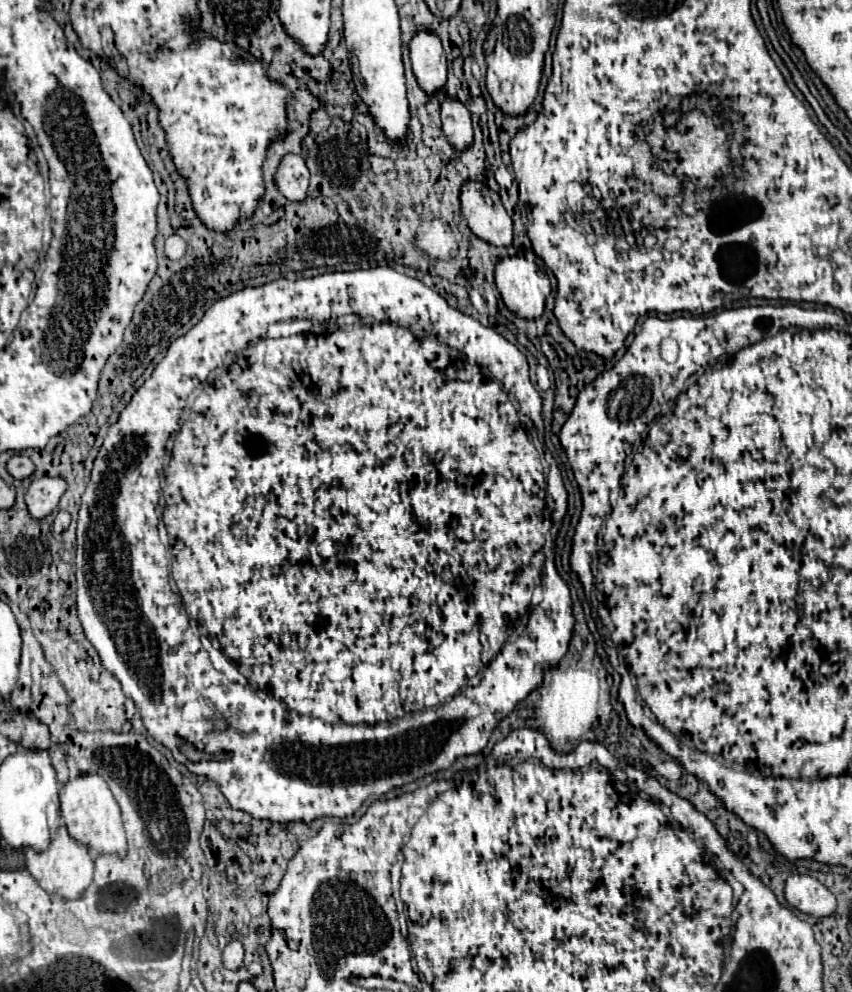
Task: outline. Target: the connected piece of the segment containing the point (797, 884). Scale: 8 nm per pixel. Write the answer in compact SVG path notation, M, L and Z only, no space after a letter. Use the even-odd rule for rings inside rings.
M794 874L786 880L786 902L792 908L798 908L804 914L822 918L830 916L836 910L834 894L812 876Z

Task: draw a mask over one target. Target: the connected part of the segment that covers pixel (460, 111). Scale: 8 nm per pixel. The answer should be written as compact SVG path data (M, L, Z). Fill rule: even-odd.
M448 98L442 102L442 130L448 144L460 152L472 144L472 120L468 108L462 102Z

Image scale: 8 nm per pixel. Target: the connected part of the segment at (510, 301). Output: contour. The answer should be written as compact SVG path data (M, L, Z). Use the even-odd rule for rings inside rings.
M520 256L502 258L496 264L496 286L506 308L526 320L542 316L546 298L552 292L548 274Z

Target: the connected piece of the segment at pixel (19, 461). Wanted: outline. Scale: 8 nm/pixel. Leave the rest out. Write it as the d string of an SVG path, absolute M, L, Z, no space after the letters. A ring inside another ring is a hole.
M16 454L16 456L12 456L12 458L8 460L6 470L8 470L16 480L24 480L24 478L32 476L32 472L34 472L34 464L32 464L32 460L30 460L28 456Z

